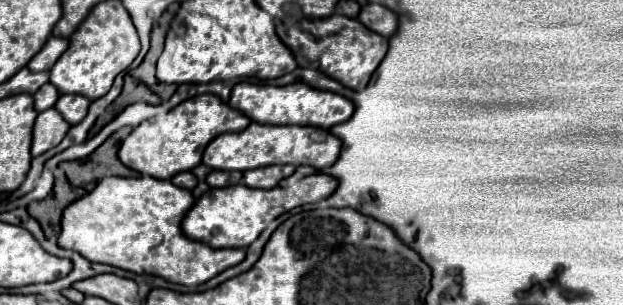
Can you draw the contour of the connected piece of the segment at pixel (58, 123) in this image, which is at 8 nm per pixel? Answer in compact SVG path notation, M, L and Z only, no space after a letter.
M49 109L49 111L41 111L35 119L35 127L33 127L33 145L31 145L31 155L37 157L53 147L57 147L63 137L69 131L69 123L65 123L65 119L61 117L61 113L57 109Z

